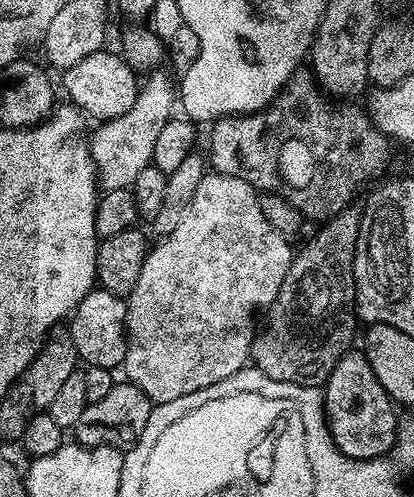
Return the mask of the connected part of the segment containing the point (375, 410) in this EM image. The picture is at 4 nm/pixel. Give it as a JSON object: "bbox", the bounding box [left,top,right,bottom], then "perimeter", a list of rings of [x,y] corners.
{"bbox":[322,352,398,461],"perimeter":[[[363,352],[344,353],[342,359],[338,359],[334,371],[330,371],[322,386],[322,392],[322,408],[328,423],[328,432],[343,457],[368,461],[372,457],[391,454],[396,443],[398,409],[382,383],[378,383],[378,375],[374,375],[374,367],[370,367]]]}

